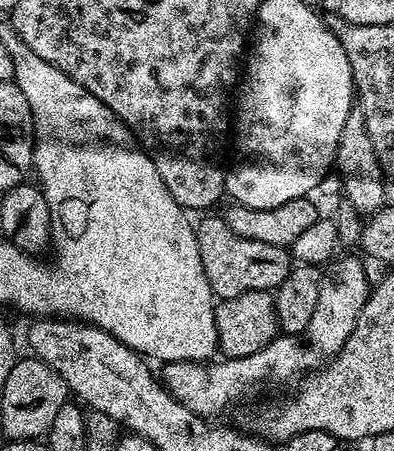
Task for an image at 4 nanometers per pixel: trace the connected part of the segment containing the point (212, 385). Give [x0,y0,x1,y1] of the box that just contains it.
[162,257,369,419]

